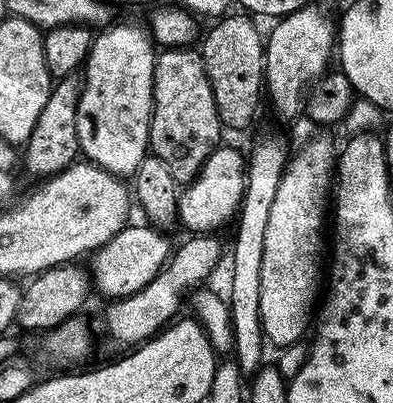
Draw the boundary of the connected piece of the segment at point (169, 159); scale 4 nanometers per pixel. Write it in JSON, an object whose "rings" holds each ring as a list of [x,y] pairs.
{"rings":[[[190,47],[163,48],[154,58],[154,111],[150,115],[149,152],[164,161],[178,183],[189,183],[200,172],[208,155],[218,148],[223,140],[222,133],[224,126],[218,118],[216,99],[212,99],[212,87],[204,71],[201,52]]]}

